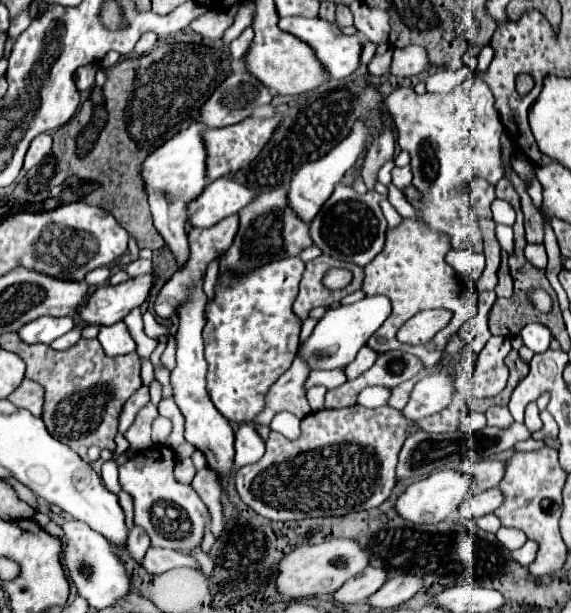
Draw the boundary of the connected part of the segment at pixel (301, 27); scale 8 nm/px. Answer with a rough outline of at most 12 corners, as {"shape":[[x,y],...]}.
{"shape":[[287,16],[279,28],[309,44],[329,78],[359,68],[361,40],[321,18]]}

